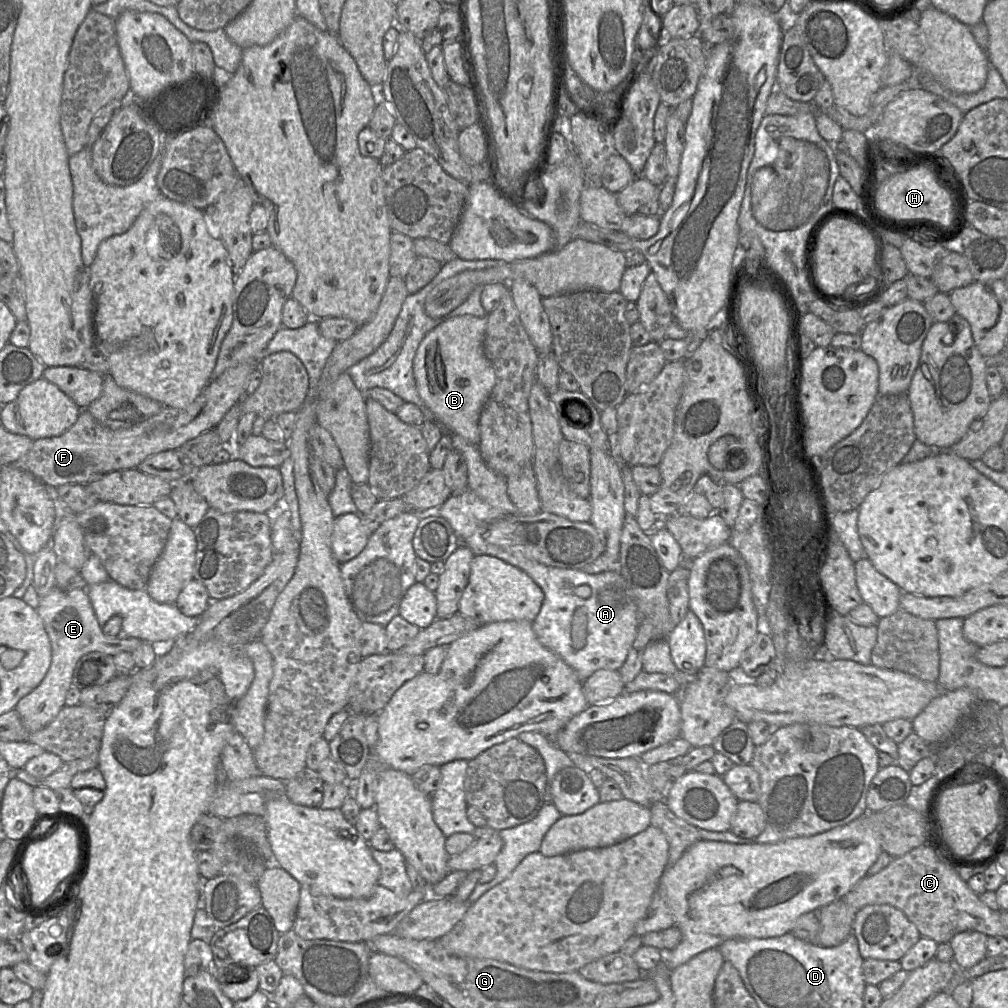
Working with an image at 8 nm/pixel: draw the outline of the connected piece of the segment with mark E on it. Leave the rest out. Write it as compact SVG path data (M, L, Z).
M55 586L47 595L40 598L37 613L50 639L52 662L42 682L24 696L15 707L24 726L32 732L46 727L66 706L66 695L72 686L74 669L82 656L90 652L111 656L121 652L132 653L143 643L148 643L123 635L117 637L105 635L98 623L86 589L66 591Z

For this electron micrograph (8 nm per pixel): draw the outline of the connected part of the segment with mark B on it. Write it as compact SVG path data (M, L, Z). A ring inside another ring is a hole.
M465 314L452 317L429 331L413 361L418 392L434 413L441 429L448 429L472 444L479 444L479 419L495 385L495 370L483 352L486 317Z

